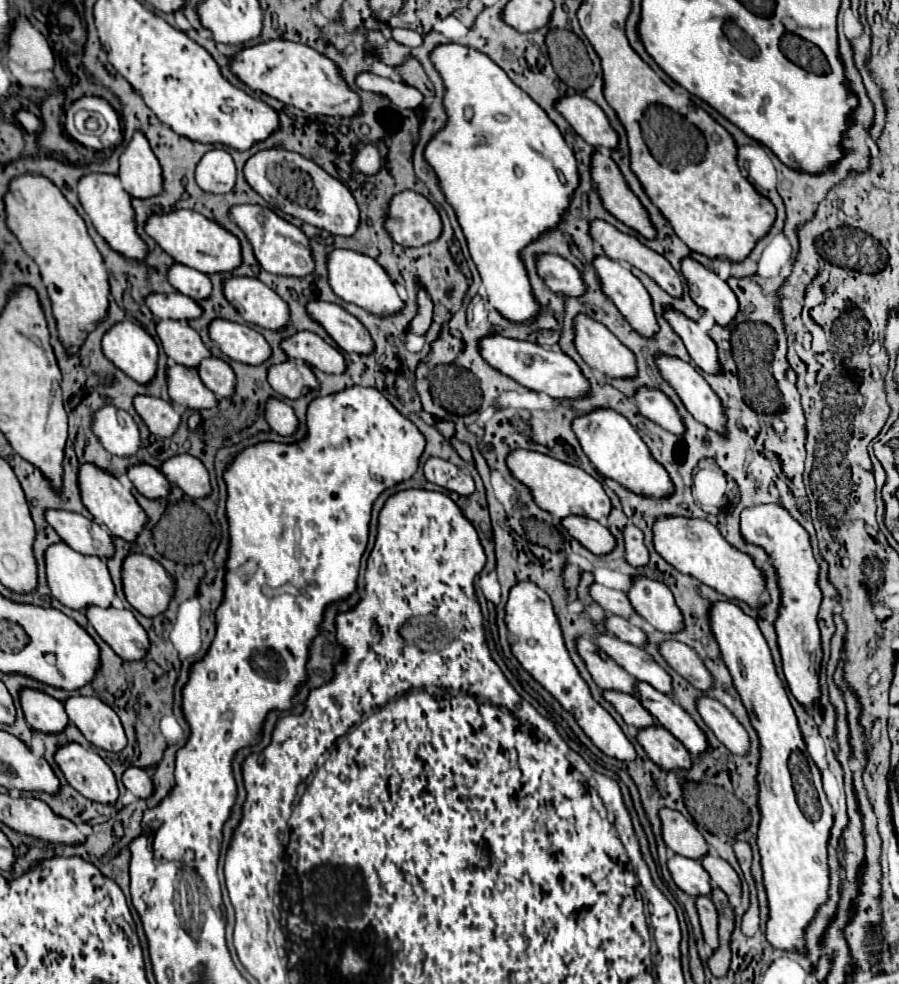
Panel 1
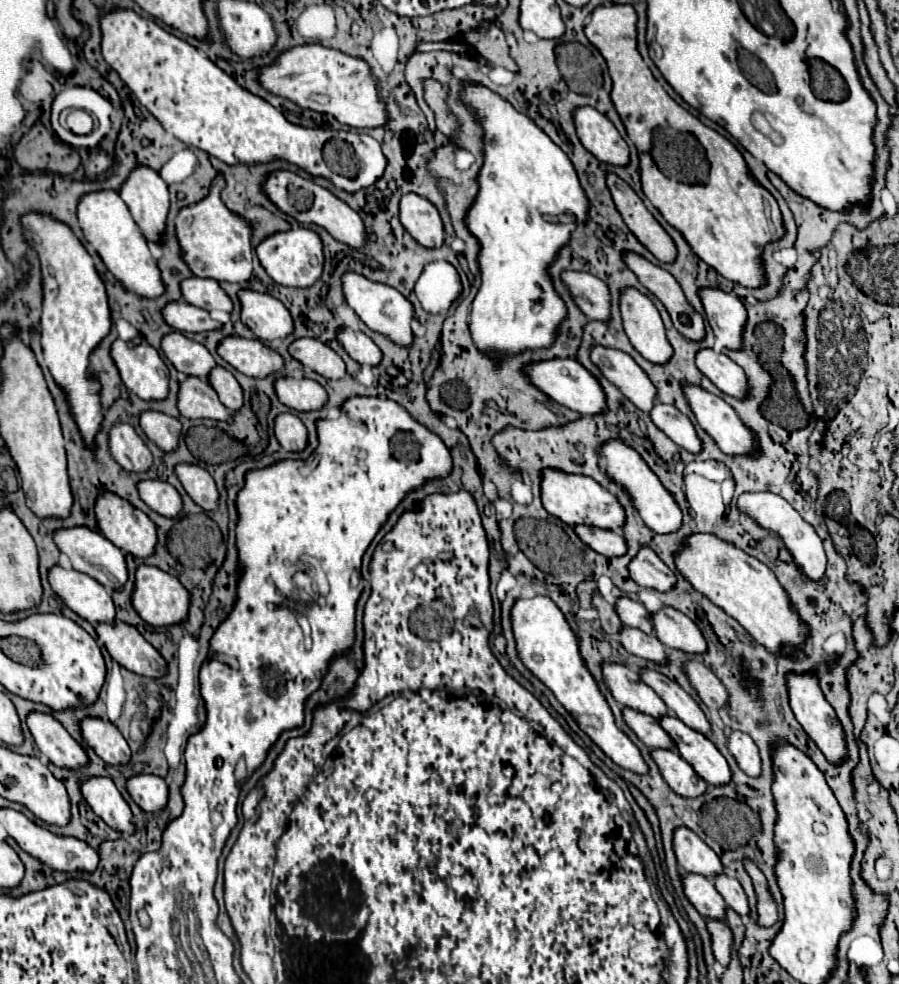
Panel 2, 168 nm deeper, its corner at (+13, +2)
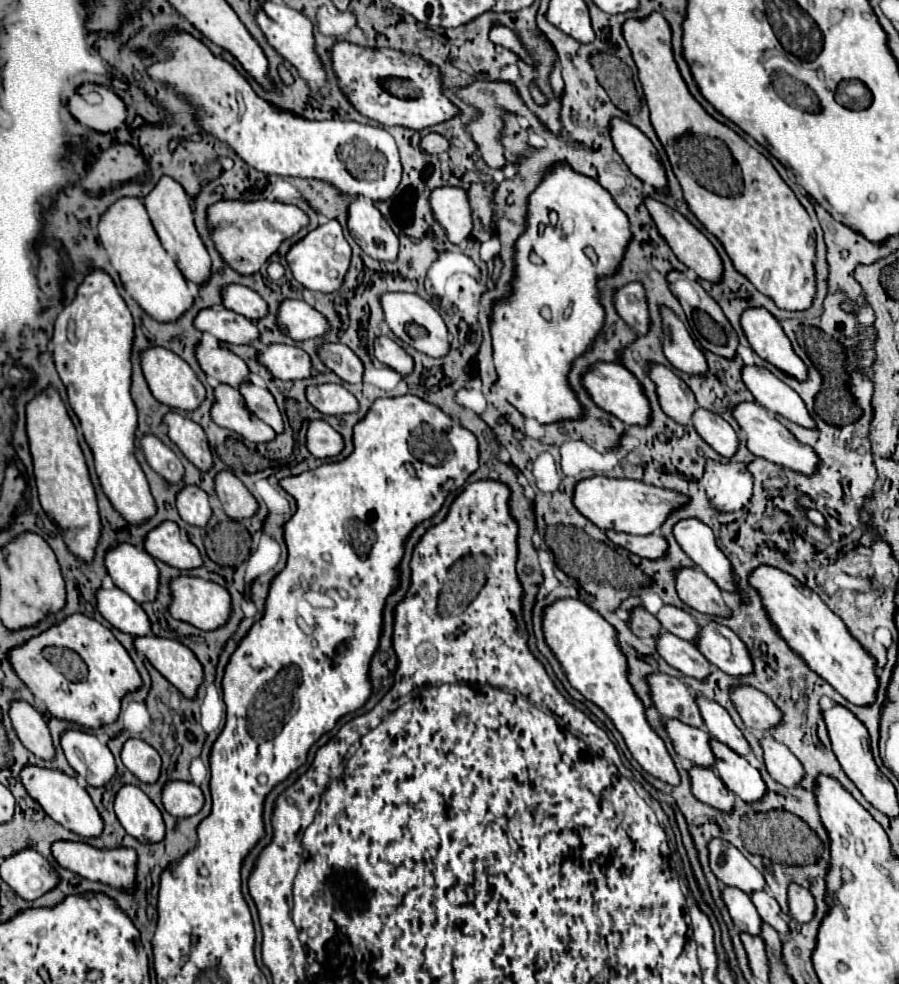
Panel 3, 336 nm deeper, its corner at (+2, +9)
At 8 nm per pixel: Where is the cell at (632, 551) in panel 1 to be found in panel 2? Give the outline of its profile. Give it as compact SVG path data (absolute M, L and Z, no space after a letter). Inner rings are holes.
M642 545L638 555L628 563L628 573L634 583L658 591L668 591L676 583L674 571L670 571L648 545Z

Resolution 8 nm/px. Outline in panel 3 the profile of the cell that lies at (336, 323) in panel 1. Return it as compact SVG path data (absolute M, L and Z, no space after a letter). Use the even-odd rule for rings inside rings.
M379 336L375 340L375 358L379 362L391 366L393 370L397 370L401 376L411 374L411 366L415 366L413 358L387 336Z

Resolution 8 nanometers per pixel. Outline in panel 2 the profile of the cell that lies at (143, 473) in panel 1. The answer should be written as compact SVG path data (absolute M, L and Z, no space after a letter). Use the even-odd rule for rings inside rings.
M146 479L146 481L138 481L136 489L140 493L140 499L152 511L166 515L166 517L178 517L180 515L182 499L170 483L164 483L158 479Z

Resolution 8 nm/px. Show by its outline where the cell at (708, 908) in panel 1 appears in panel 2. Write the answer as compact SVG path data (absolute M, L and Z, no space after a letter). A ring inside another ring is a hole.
M712 917L706 919L706 927L708 927L708 933L710 933L714 959L722 967L726 967L728 965L728 959L730 959L730 929L726 927L724 921L716 921Z

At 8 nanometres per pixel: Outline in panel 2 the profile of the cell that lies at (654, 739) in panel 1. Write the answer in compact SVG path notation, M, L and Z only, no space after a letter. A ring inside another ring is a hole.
M652 749L652 759L656 761L664 781L682 797L698 797L706 793L706 781L686 763L674 749Z

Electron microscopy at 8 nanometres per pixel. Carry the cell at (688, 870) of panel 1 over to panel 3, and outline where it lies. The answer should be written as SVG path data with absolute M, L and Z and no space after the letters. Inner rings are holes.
M723 888L723 900L729 908L729 914L731 914L735 926L741 932L747 932L747 934L753 934L753 936L761 934L763 920L759 916L757 908L753 906L751 898L745 892L735 890L735 888Z

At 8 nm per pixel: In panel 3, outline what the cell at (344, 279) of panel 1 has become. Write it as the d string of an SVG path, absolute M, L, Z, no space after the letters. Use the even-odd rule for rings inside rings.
M389 292L381 296L383 312L385 312L385 322L389 324L391 332L407 342L411 348L433 356L433 358L443 358L449 350L449 330L441 318L441 314L421 296L417 294L407 294L407 292Z

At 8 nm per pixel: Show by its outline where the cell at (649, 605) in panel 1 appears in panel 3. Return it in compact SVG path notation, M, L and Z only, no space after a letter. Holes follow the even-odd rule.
M711 622L709 626L705 626L695 644L711 664L733 678L747 676L753 670L747 646L743 646L739 636L723 624Z

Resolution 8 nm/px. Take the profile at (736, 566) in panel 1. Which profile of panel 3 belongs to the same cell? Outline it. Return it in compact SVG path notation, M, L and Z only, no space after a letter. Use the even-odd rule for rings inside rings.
M759 566L753 570L749 582L761 592L767 614L777 624L779 634L813 672L827 680L845 700L857 706L871 706L877 700L879 676L875 674L875 658L857 638L851 636L843 620L833 614L813 590L801 586L793 576L771 566Z

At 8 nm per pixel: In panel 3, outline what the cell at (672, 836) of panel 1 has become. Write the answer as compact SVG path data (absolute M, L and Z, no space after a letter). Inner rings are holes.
M715 838L709 844L709 854L711 854L711 870L715 876L725 884L739 888L747 894L765 890L765 878L763 874L729 842Z

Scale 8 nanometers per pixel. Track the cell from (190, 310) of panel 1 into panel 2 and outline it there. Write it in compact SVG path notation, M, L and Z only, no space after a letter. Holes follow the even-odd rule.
M172 301L164 305L164 321L176 331L210 331L210 329L220 329L222 323L212 321L208 311L194 307L186 301Z

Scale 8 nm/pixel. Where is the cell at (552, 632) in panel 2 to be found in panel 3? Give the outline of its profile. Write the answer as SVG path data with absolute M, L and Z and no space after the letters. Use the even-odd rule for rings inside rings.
M563 598L557 600L553 606L545 608L543 632L547 646L555 652L571 686L577 688L587 700L597 704L613 720L615 728L625 738L627 748L641 764L641 768L651 776L669 782L671 786L677 786L681 782L681 776L665 748L665 742L647 722L645 706L629 682L627 658L619 648L615 628L585 602L575 598Z

